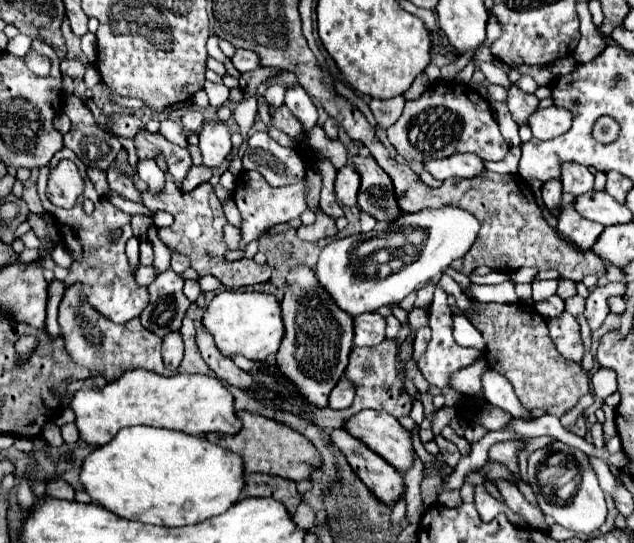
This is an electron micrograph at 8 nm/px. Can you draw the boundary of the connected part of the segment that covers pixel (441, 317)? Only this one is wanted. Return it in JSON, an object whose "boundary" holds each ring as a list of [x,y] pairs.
{"boundary":[[[436,284],[432,305],[430,305],[430,323],[428,325],[432,329],[432,337],[428,341],[428,347],[426,347],[424,355],[418,359],[418,369],[430,385],[436,385],[436,387],[444,389],[444,387],[450,387],[448,379],[454,371],[476,363],[476,359],[482,359],[484,353],[478,351],[478,349],[472,349],[472,347],[462,347],[454,341],[454,337],[452,337],[452,311],[448,307],[447,293],[444,293],[438,284]]]}

